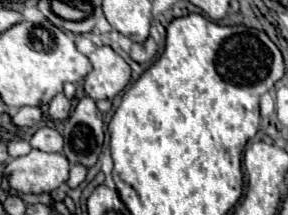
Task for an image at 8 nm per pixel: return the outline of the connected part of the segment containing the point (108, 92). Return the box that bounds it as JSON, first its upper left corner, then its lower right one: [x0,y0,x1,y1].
[83,46,131,100]

